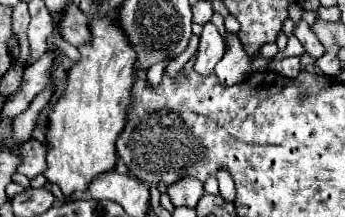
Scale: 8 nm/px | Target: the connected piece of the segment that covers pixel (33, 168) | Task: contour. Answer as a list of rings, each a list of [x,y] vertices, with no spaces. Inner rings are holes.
[[[32,139],[32,141],[26,141],[24,145],[20,145],[16,151],[18,151],[18,157],[22,159],[22,163],[16,169],[18,173],[32,179],[46,171],[46,145]]]

